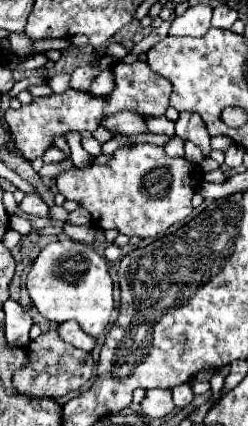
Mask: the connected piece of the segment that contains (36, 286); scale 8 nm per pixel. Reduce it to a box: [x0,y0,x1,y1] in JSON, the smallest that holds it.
[25,239,115,337]

